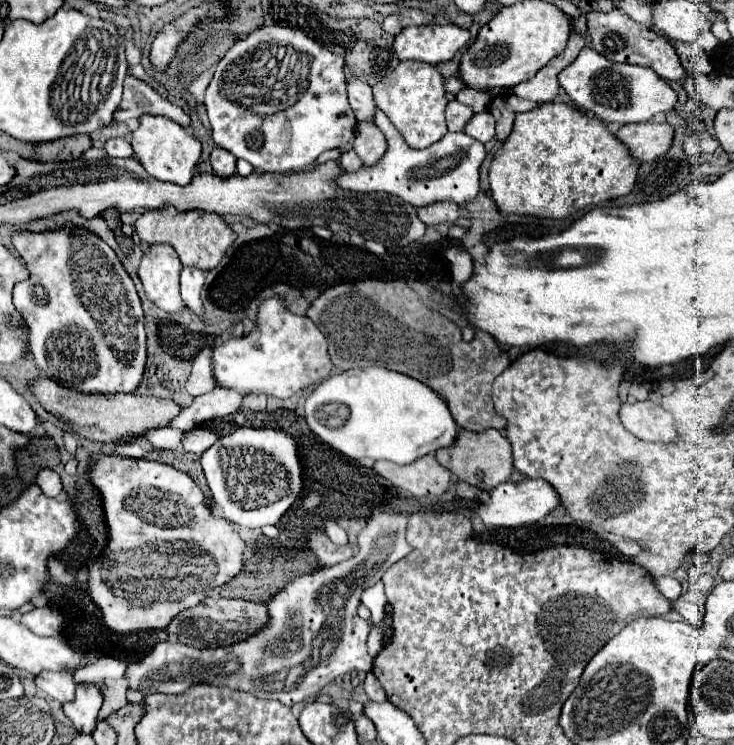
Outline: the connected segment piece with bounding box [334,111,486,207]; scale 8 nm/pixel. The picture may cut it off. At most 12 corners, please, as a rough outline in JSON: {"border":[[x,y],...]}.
{"border":[[382,111],[386,153],[336,185],[412,207],[480,193],[484,143],[448,131],[410,149]]}

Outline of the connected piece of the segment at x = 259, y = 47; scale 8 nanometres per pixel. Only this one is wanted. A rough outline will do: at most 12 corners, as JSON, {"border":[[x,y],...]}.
{"border":[[260,27],[206,89],[216,145],[304,171],[344,149],[344,59]]}

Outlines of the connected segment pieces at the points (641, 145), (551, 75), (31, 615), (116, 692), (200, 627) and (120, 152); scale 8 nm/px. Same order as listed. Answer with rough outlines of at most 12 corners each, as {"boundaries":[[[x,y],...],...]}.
{"boundaries":[[[668,123],[622,125],[616,137],[638,164],[672,145]],[[570,31],[566,49],[514,95],[548,103],[556,97],[558,73],[576,59],[584,39]],[[36,607],[20,623],[36,635],[58,635],[64,617]],[[106,679],[97,723],[124,707],[128,681]],[[210,595],[166,629],[198,649],[240,643],[268,623],[264,603]],[[108,139],[108,157],[132,157],[128,139]]]}

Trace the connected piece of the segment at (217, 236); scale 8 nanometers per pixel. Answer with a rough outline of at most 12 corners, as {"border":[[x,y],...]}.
{"border":[[146,211],[134,227],[184,267],[214,269],[236,239],[216,213]]}

